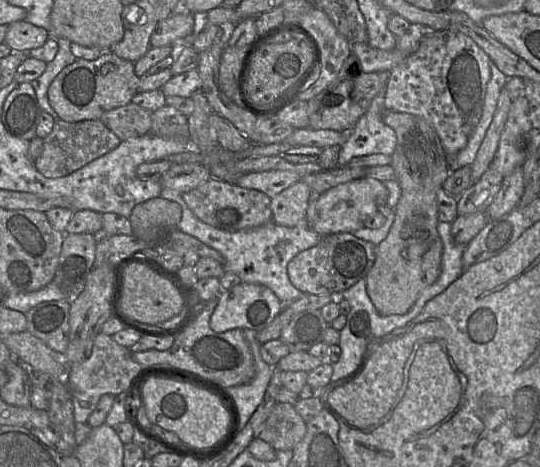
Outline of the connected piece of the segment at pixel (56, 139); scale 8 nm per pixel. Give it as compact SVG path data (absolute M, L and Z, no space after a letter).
M58 119L51 133L43 139L43 151L34 166L45 177L65 177L114 150L120 143L121 140L100 119L81 122Z

